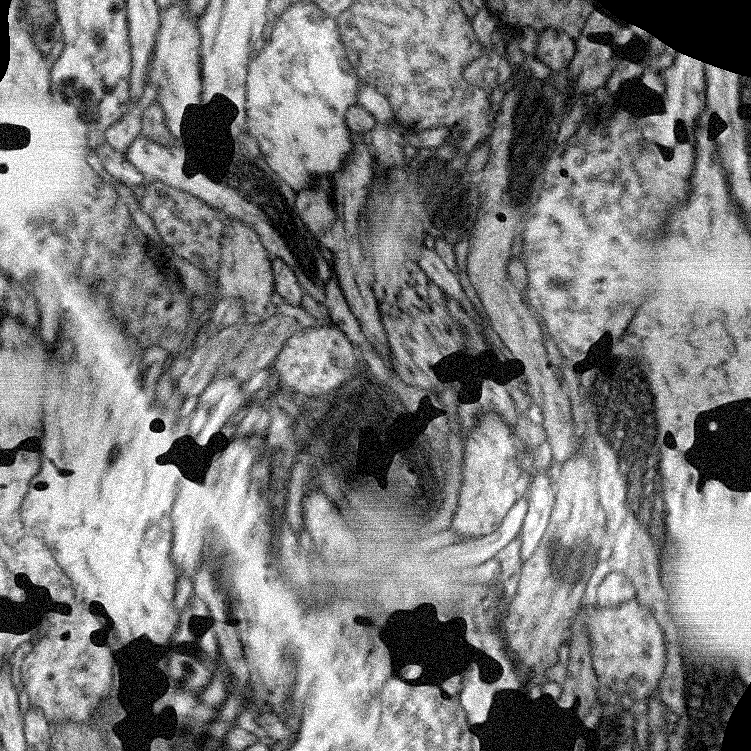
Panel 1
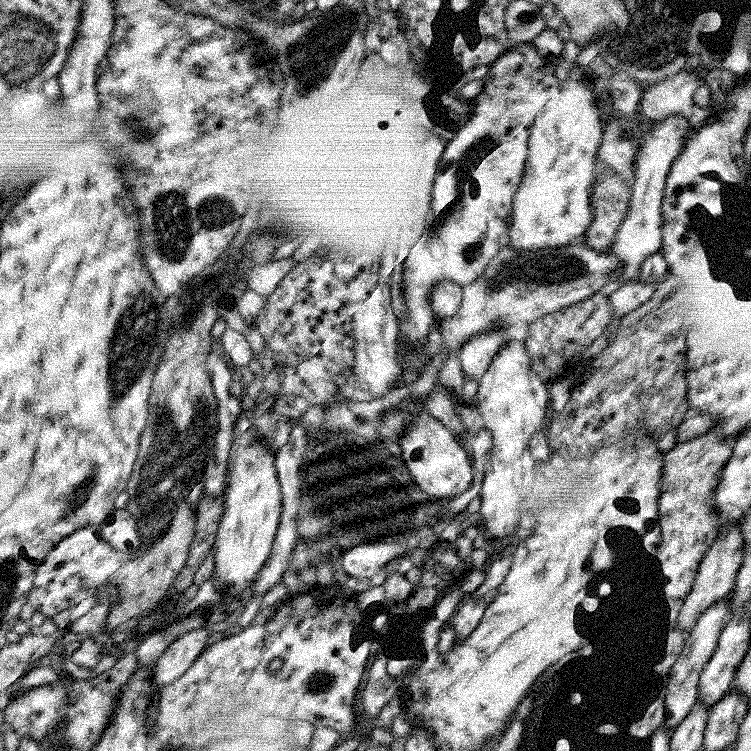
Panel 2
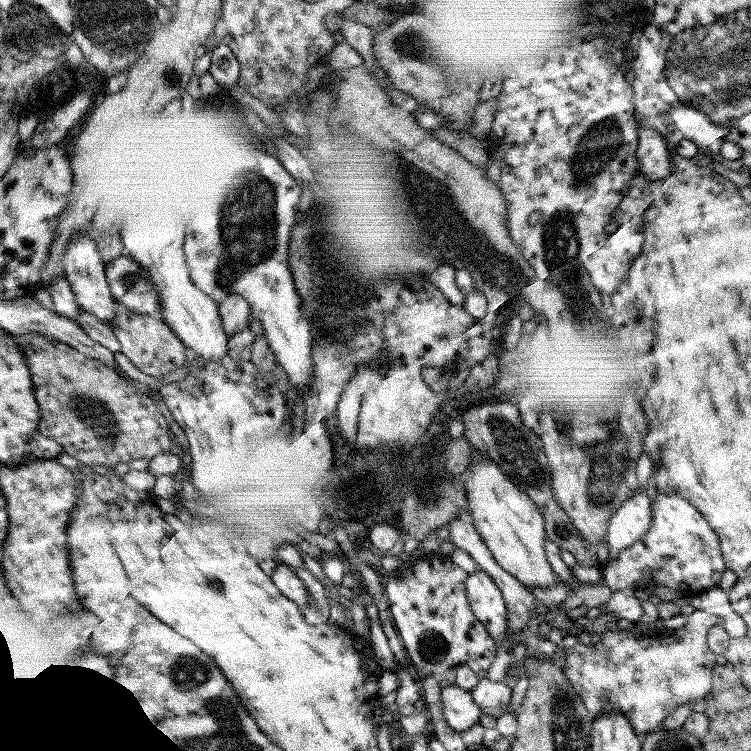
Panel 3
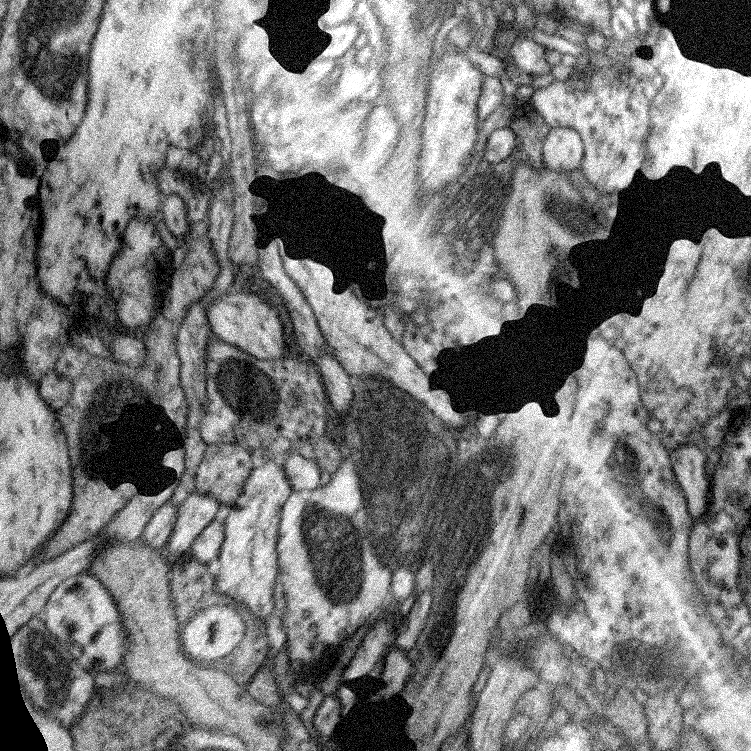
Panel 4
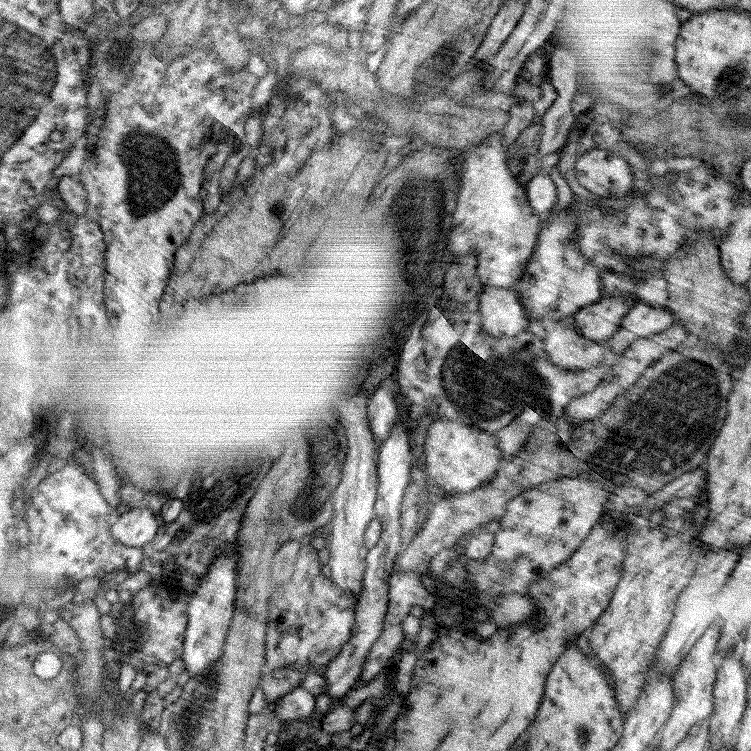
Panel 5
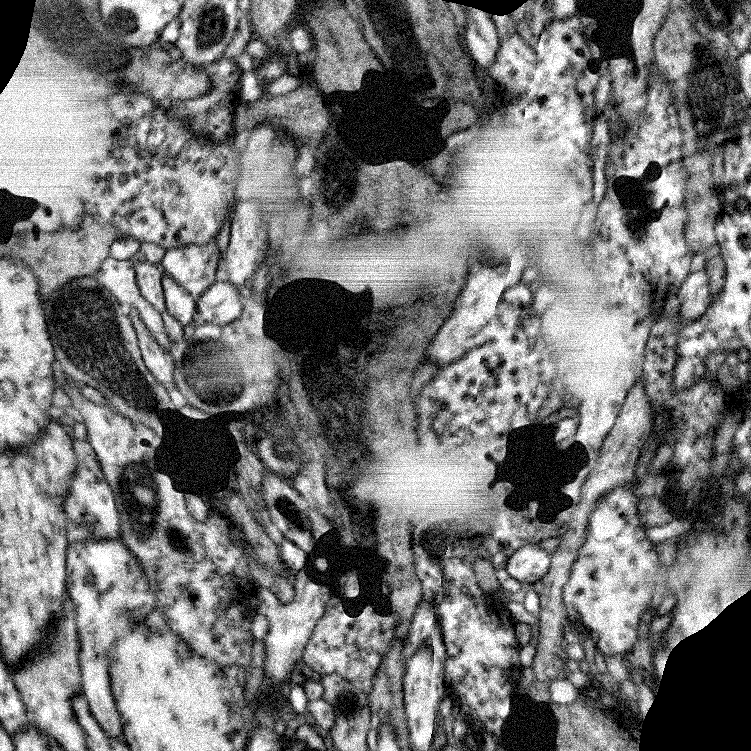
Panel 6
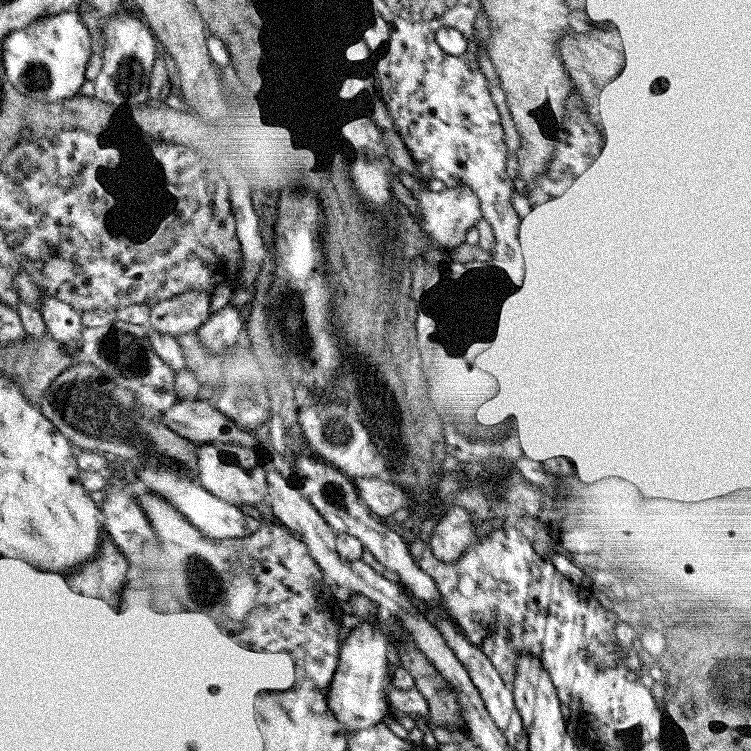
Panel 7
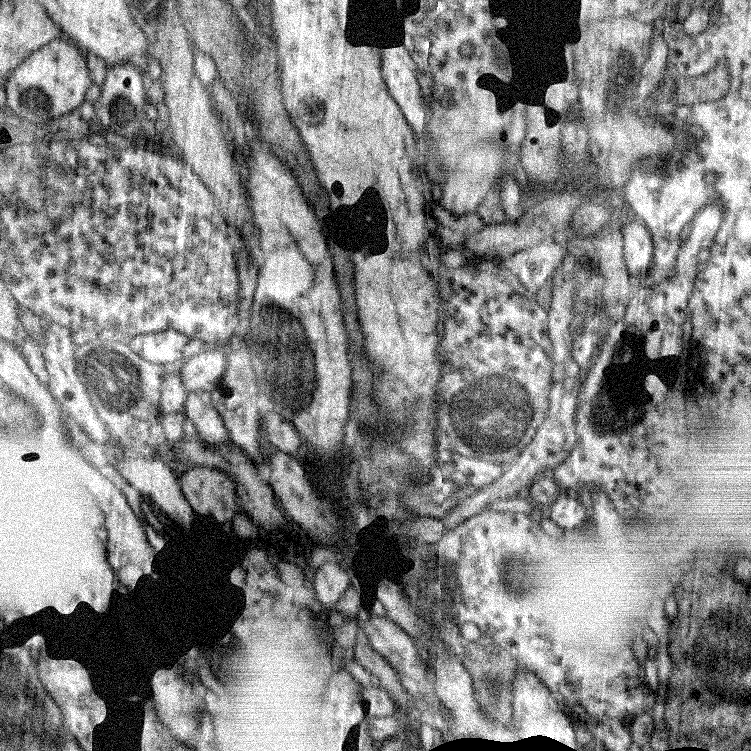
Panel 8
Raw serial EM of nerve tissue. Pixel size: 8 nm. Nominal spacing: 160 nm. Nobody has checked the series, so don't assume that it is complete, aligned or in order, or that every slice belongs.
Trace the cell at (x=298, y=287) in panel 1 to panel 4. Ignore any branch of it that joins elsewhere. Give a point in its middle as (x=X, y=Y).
(x=249, y=572)

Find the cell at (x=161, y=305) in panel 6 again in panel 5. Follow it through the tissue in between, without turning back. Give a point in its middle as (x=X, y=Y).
(x=642, y=320)

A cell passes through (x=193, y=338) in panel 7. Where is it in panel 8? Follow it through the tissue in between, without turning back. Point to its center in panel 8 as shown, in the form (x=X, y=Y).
(x=210, y=424)

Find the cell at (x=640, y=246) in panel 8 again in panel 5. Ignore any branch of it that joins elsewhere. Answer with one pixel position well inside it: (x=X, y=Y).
(x=69, y=189)

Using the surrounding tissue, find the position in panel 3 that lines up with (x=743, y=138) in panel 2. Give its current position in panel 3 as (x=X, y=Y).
(x=14, y=122)

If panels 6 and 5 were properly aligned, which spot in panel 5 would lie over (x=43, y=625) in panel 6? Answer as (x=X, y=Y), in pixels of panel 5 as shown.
(x=600, y=691)

